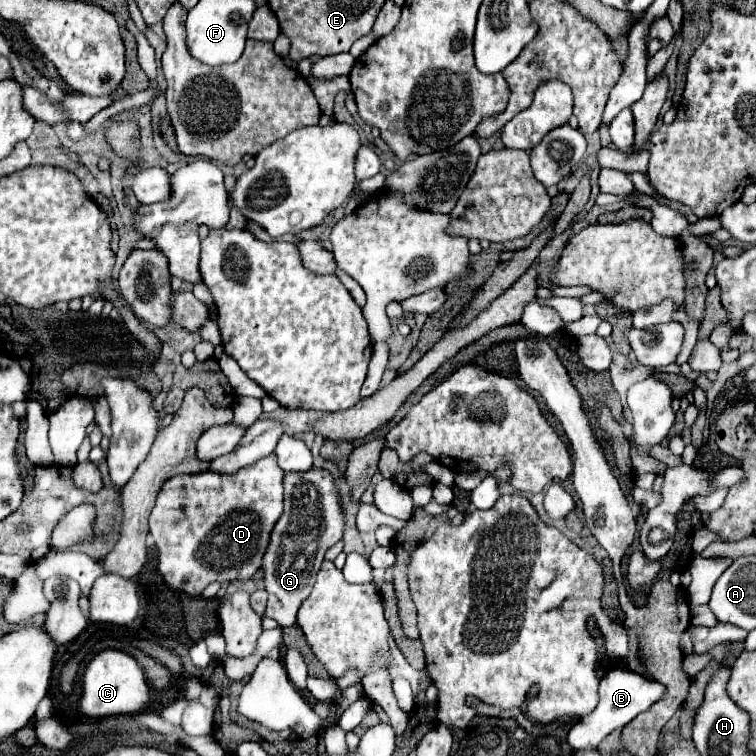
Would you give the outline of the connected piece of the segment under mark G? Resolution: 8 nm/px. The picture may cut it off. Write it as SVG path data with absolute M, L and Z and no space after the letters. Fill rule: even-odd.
M309 469L303 473L285 473L285 511L271 531L271 539L263 557L263 583L269 593L265 617L271 617L279 627L291 627L299 605L313 589L315 575L321 567L325 551L335 545L345 531L345 509L335 479L325 469Z

